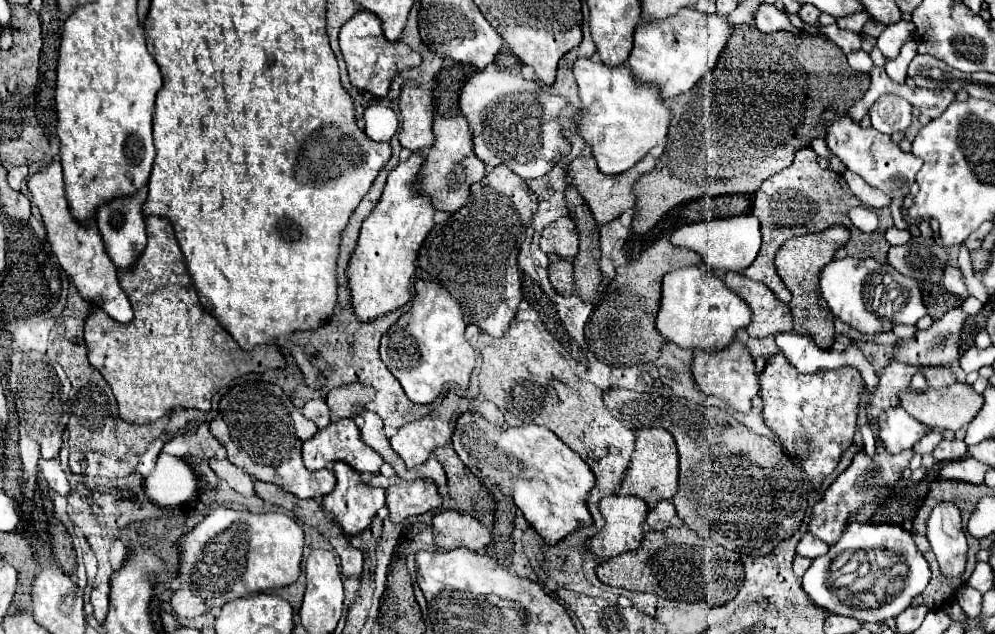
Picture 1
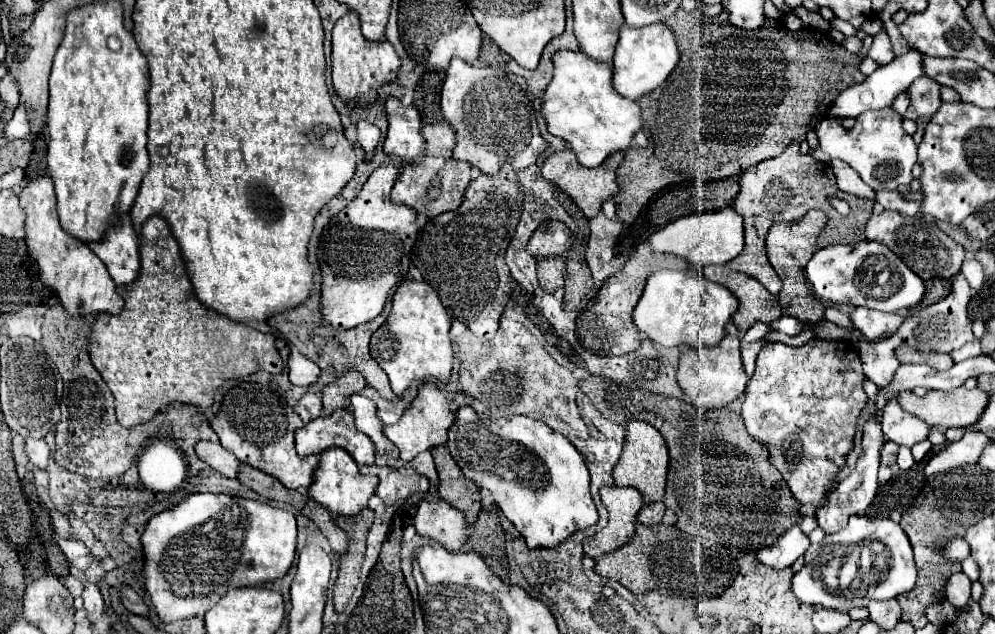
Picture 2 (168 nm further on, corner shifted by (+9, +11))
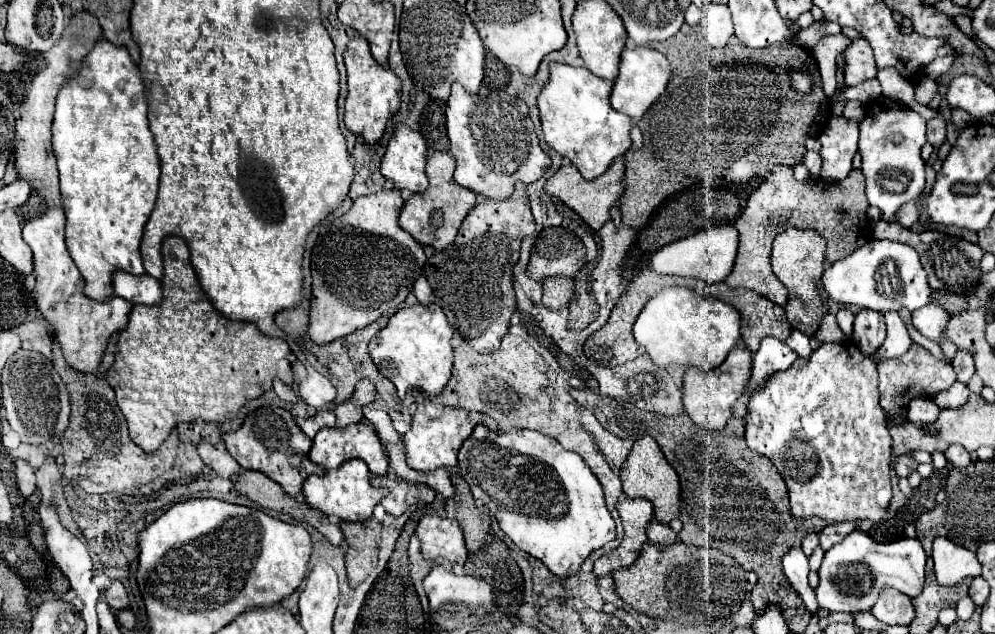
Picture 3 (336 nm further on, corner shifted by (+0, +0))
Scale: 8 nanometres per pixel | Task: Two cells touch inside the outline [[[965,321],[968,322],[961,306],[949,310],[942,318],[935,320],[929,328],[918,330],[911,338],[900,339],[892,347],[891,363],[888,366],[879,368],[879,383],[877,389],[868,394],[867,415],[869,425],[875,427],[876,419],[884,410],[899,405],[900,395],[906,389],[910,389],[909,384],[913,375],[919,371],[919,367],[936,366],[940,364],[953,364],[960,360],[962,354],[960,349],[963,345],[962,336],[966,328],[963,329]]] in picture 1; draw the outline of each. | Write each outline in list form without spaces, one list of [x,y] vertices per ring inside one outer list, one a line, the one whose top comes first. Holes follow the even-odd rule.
[[[961,306],[949,310],[942,318],[935,320],[929,328],[925,330],[917,329],[917,333],[911,338],[900,339],[892,347],[891,363],[898,362],[915,367],[953,364],[956,360],[960,360],[962,356],[960,349],[963,345],[962,336],[966,331],[966,328],[963,329],[965,321],[968,322],[968,318]]]
[[[889,363],[888,366],[879,368],[879,383],[877,389],[868,394],[867,415],[869,425],[875,427],[876,419],[884,410],[899,405],[900,395],[906,389],[913,375],[919,367],[903,363]]]

